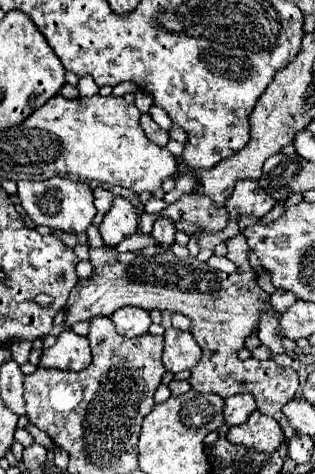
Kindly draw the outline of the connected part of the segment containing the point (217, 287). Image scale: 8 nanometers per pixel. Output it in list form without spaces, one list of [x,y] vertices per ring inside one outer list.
[[[166,250],[164,254],[156,254],[156,256],[150,256],[150,258],[136,258],[130,264],[124,264],[124,262],[104,264],[104,266],[96,268],[90,278],[78,280],[78,284],[72,288],[72,292],[68,296],[68,302],[64,306],[64,314],[66,314],[64,330],[70,330],[72,324],[80,322],[80,320],[90,320],[94,316],[110,316],[118,308],[124,308],[124,306],[144,306],[148,310],[158,308],[158,310],[170,310],[170,312],[180,312],[180,314],[188,316],[190,318],[190,334],[194,336],[194,340],[202,348],[202,358],[200,358],[198,366],[190,370],[192,374],[188,378],[192,390],[212,392],[212,394],[218,394],[220,398],[248,392],[248,394],[254,396],[254,400],[258,404],[258,410],[262,414],[272,416],[278,422],[282,422],[280,424],[282,428],[288,426],[288,424],[284,424],[282,406],[284,406],[284,402],[294,398],[294,392],[298,388],[298,374],[292,368],[284,370],[272,359],[260,362],[257,359],[250,358],[243,362],[238,358],[238,352],[240,352],[240,348],[244,348],[246,338],[250,336],[254,326],[260,324],[260,314],[270,310],[268,294],[264,294],[258,288],[256,274],[250,268],[250,264],[246,264],[246,260],[240,266],[240,272],[236,272],[236,274],[218,272],[218,270],[210,268],[206,262],[198,262],[198,260],[192,262],[192,258],[180,260],[180,258],[174,256],[172,250]]]

